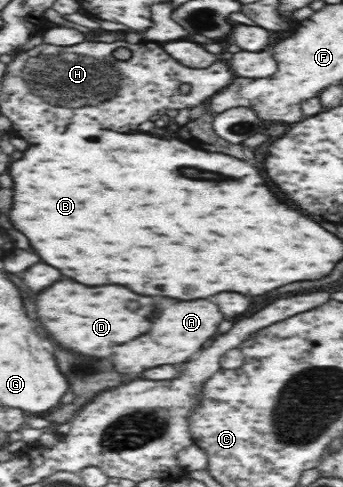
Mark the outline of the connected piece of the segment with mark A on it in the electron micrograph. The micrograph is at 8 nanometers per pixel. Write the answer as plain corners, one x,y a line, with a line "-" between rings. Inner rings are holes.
158,299
160,303
156,305
156,317
152,319
152,327
146,335
140,335
132,339
130,343
124,343
116,347
116,353
110,357
114,369
122,375
130,373
142,373
150,367
158,365
176,365
176,363
186,363
192,353
196,353
212,335
216,335
218,325
224,321
222,315
218,313
220,309
206,301
176,301
176,299

